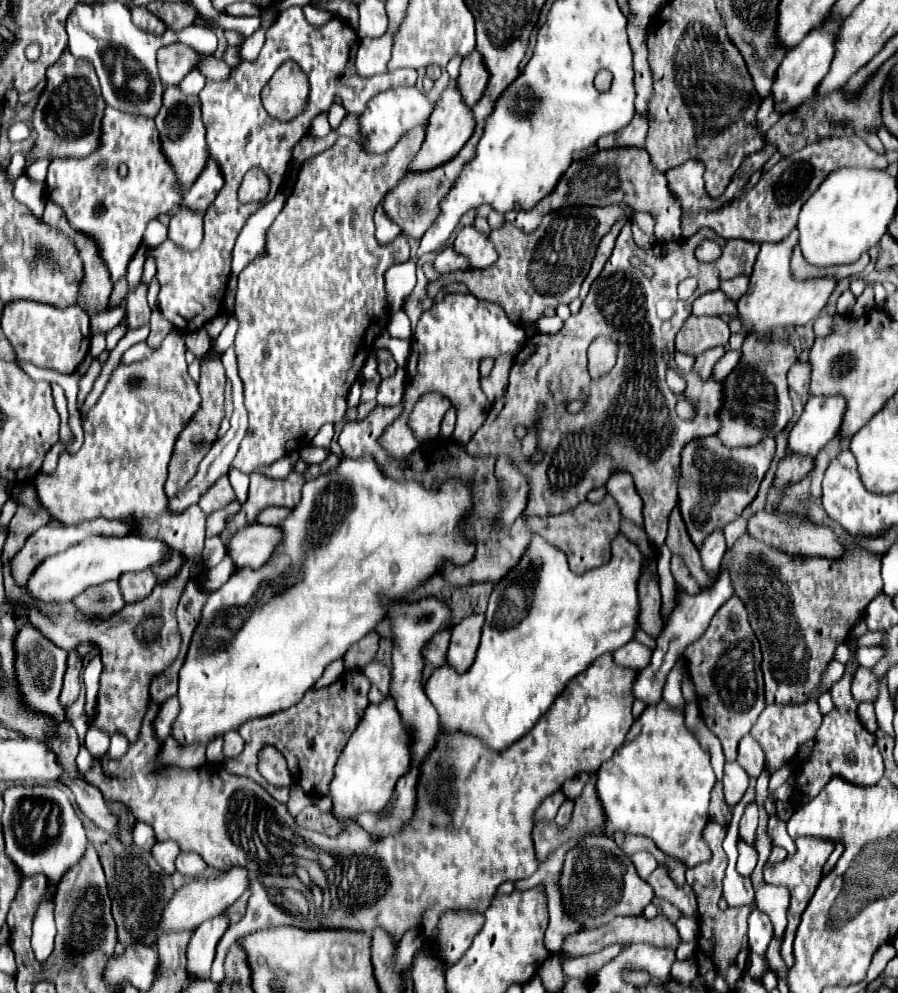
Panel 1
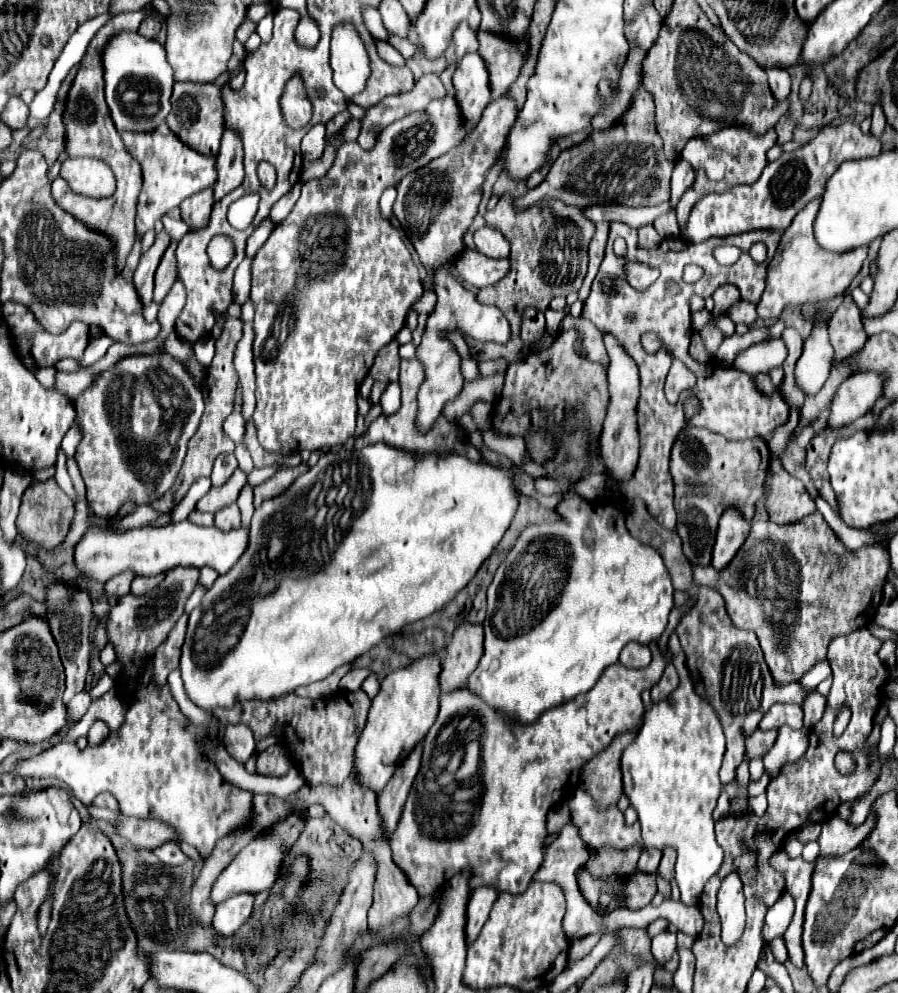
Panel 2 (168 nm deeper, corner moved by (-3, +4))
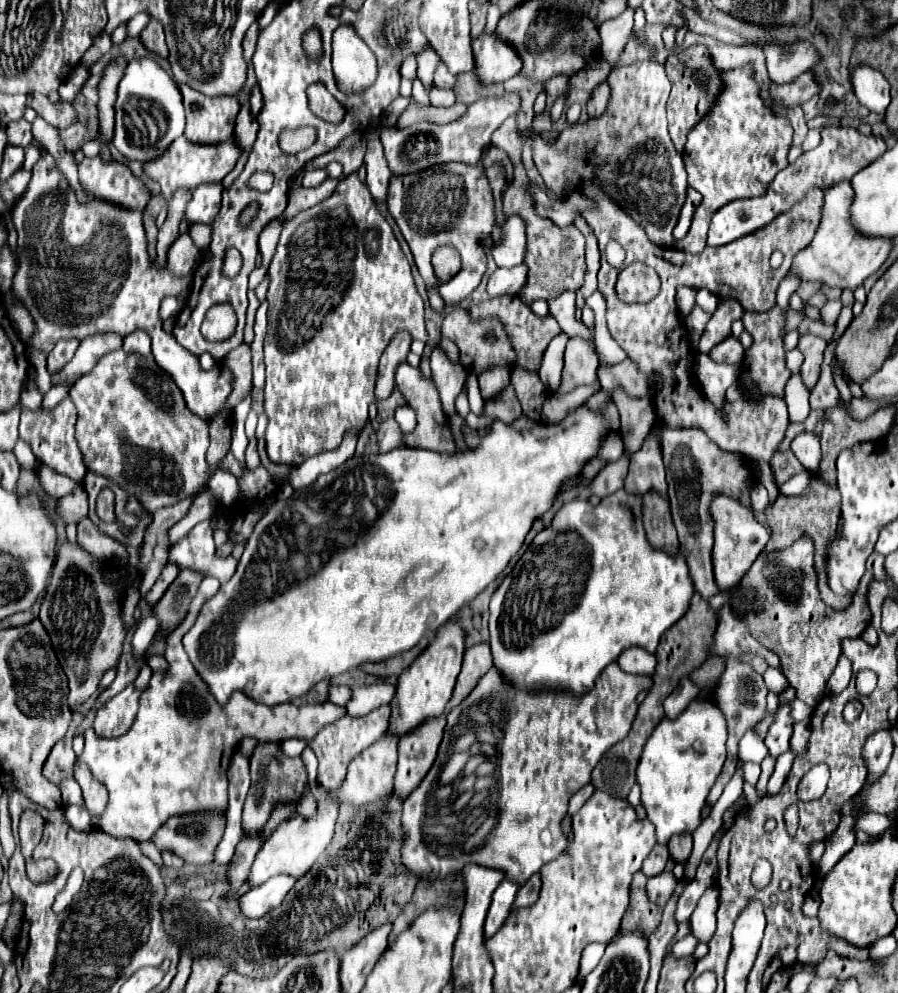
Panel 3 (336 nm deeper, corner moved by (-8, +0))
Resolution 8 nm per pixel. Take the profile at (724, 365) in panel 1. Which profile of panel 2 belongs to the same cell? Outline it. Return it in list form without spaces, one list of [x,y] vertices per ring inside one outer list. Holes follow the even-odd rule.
[[[777,338],[777,340],[753,344],[751,348],[747,348],[737,356],[733,366],[747,374],[759,374],[783,366],[785,358],[787,358],[787,346],[783,344],[781,338]]]

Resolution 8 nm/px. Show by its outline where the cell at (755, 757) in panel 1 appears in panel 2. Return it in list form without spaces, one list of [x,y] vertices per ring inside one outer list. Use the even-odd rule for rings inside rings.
[[[775,728],[773,730],[755,730],[753,734],[749,734],[745,740],[749,758],[763,758],[775,744],[775,738],[777,738]]]

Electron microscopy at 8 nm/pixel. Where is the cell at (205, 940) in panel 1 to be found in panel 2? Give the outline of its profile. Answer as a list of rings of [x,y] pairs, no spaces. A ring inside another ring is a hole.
[[[249,892],[231,896],[229,900],[223,900],[217,904],[217,912],[213,918],[213,926],[221,936],[231,936],[235,930],[239,930],[247,918],[251,916],[255,896]]]

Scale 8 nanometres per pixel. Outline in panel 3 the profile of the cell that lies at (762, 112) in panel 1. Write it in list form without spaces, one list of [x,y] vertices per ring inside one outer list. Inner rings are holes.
[[[794,42],[790,46],[764,46],[770,80],[788,84],[796,76],[808,72],[818,62],[818,52],[808,42]]]

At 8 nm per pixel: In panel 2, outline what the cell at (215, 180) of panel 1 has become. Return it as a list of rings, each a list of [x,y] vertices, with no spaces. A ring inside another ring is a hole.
[[[225,128],[223,132],[217,164],[219,164],[219,180],[215,182],[213,192],[215,198],[219,200],[243,182],[243,142],[239,134],[231,128]]]

